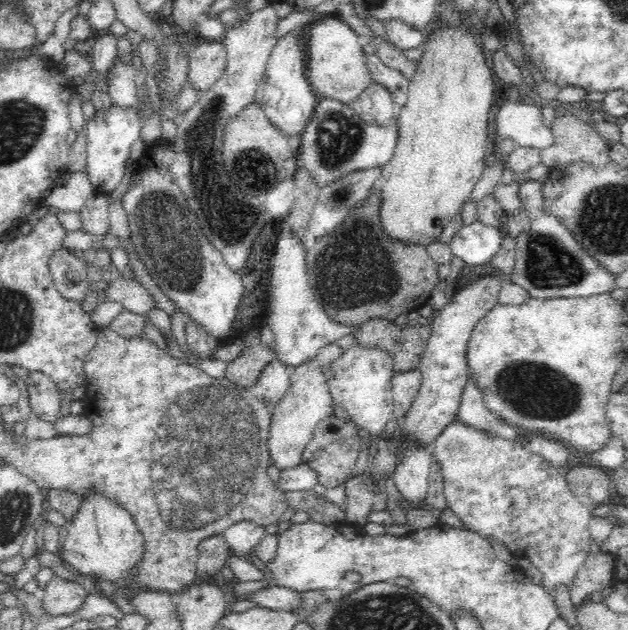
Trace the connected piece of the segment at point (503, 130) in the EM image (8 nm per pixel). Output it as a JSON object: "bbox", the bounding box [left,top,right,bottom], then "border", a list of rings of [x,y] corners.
{"bbox":[495,94,554,151],"border":[[[520,94],[511,95],[511,97],[502,103],[495,118],[497,138],[509,138],[513,140],[518,147],[532,147],[539,151],[548,148],[554,144],[553,132],[544,125],[544,119],[539,104],[521,103]]]}

